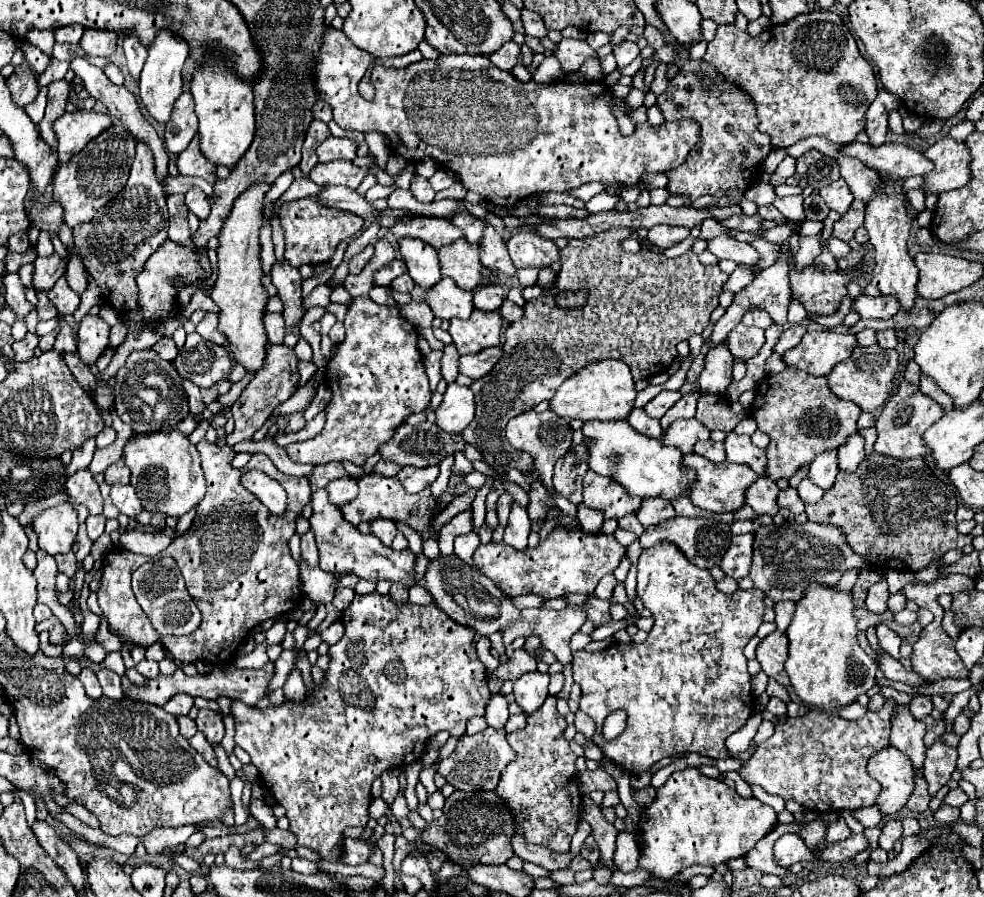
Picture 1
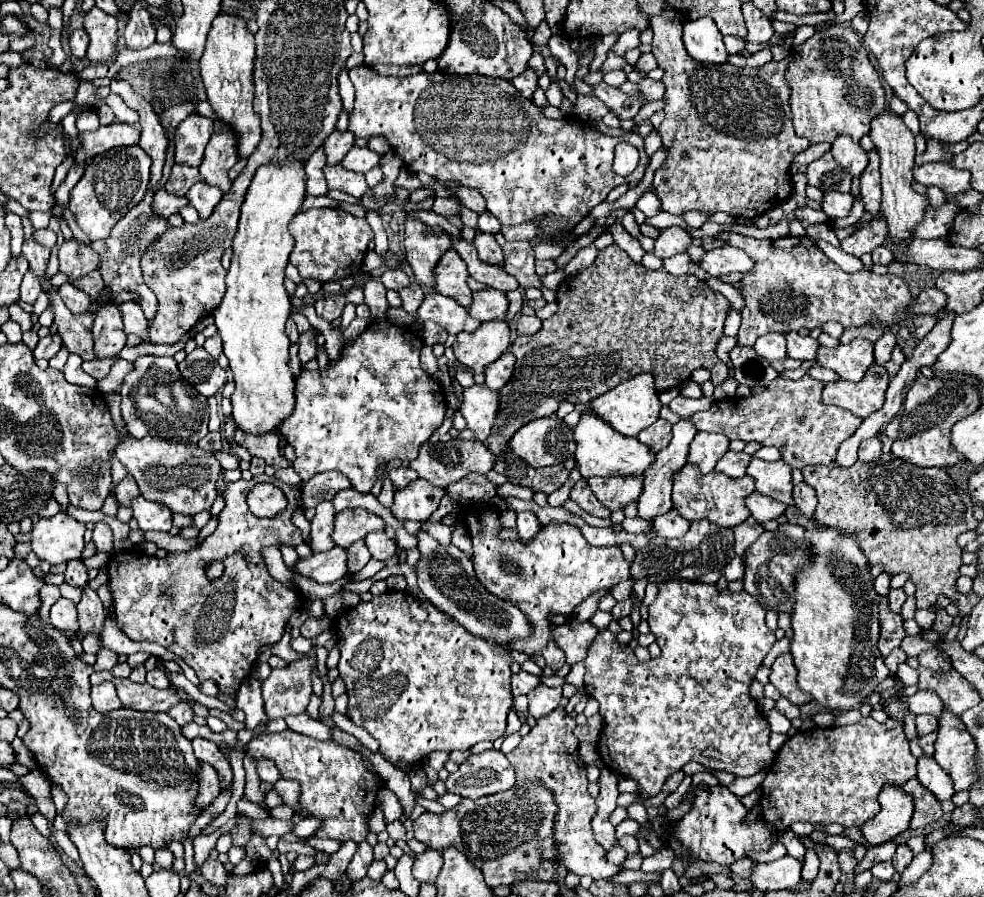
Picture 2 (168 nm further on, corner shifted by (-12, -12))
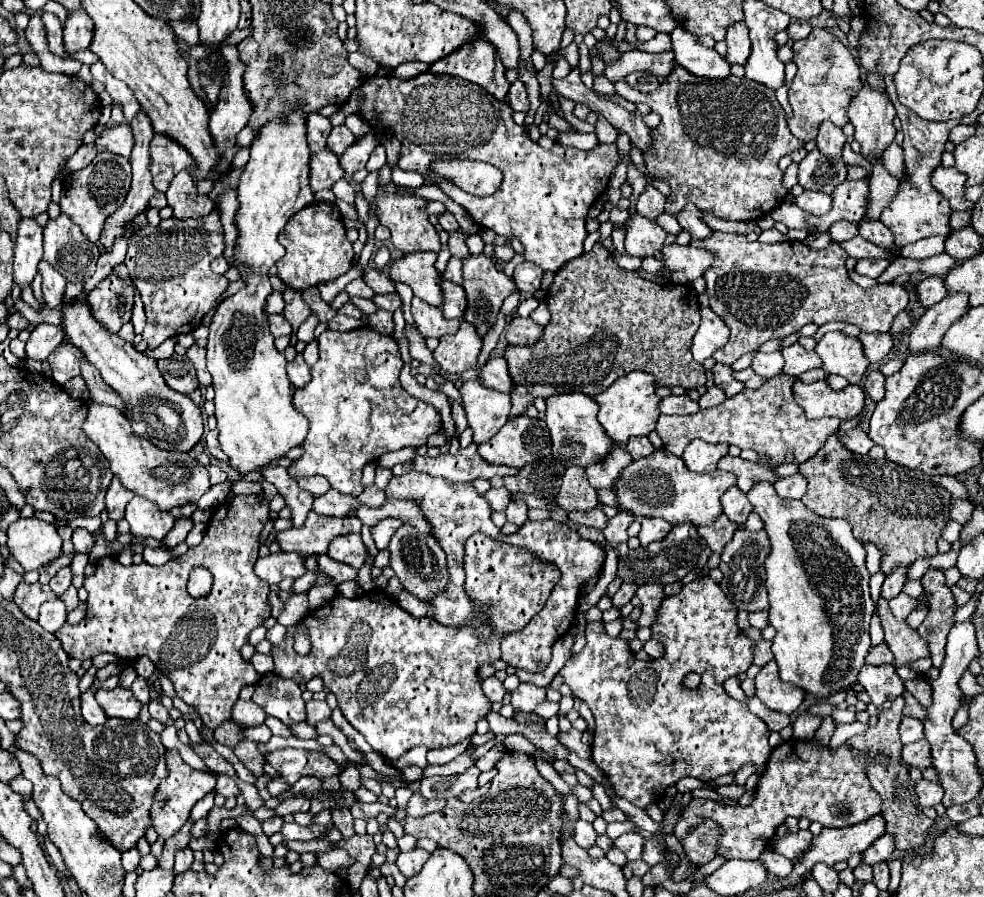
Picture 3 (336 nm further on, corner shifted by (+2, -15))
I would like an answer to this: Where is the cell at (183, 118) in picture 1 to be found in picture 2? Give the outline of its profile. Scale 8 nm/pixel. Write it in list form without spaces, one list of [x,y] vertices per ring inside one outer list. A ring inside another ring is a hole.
[[[199,113],[189,115],[177,125],[175,135],[175,163],[197,167],[203,161],[205,145],[211,137],[213,121]]]

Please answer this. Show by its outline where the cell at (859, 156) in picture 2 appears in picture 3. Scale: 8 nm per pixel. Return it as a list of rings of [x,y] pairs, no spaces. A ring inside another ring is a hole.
[[[825,120],[819,128],[819,136],[817,136],[817,148],[829,156],[829,158],[839,158],[841,150],[845,146],[845,134],[841,132],[841,128],[837,128],[833,122]]]

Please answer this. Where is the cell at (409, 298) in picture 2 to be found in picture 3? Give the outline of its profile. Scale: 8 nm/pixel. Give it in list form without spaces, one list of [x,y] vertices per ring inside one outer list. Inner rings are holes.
[[[375,294],[375,296],[371,298],[371,302],[373,302],[377,308],[389,310],[389,312],[395,312],[395,310],[401,308],[401,298],[399,298],[399,294],[385,294],[385,296]]]

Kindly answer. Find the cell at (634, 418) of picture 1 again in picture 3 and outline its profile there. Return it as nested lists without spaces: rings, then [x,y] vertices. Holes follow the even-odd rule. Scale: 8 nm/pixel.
[[[631,438],[631,440],[627,442],[627,450],[631,452],[631,456],[633,456],[635,460],[639,460],[639,458],[649,456],[655,448],[653,448],[653,444],[651,444],[647,438]]]

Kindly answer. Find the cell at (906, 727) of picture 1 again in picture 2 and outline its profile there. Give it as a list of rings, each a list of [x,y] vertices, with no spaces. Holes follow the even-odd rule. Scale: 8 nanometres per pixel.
[[[921,755],[917,761],[917,775],[919,783],[929,789],[939,801],[951,799],[953,797],[953,783],[949,779],[949,775],[939,767],[939,763],[933,757]]]

